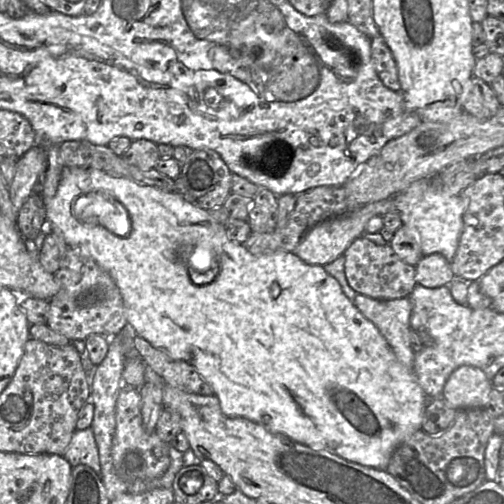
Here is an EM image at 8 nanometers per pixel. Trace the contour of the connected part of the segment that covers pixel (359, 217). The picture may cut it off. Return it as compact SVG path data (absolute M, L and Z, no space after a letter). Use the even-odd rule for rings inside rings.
M388 198L361 206L346 215L320 222L305 233L293 252L307 264L322 266L329 264L343 255L356 238L363 236L372 216L384 216L387 211L392 212L393 209L395 209L394 199Z

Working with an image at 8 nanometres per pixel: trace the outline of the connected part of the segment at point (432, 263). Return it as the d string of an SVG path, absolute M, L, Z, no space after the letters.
M439 253L423 256L415 266L416 284L426 288L449 286L455 278L451 263Z

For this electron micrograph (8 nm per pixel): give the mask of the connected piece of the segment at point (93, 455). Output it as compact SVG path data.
M91 427L75 430L63 457L72 467L84 464L91 467L99 476L101 475L98 448Z

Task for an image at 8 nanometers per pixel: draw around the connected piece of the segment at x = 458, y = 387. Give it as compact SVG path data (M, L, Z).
M462 365L447 379L441 398L456 410L485 408L492 388L492 381L481 369Z

